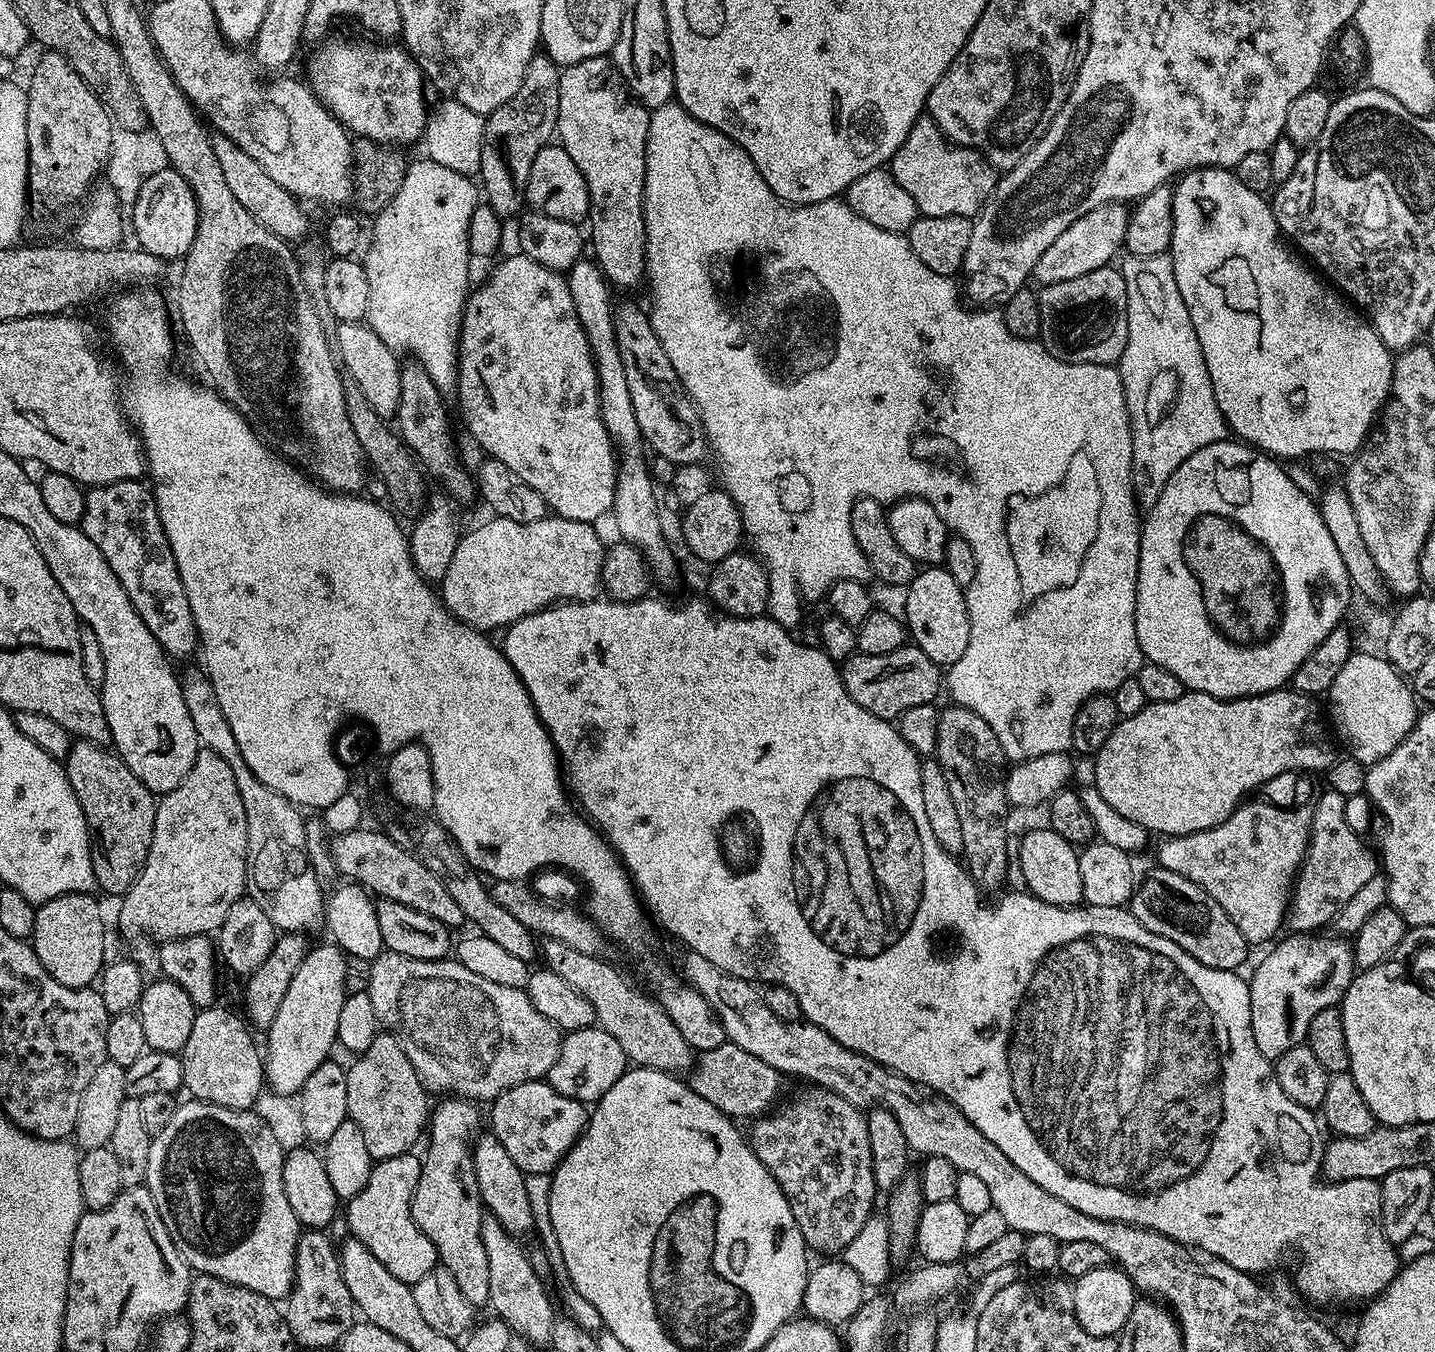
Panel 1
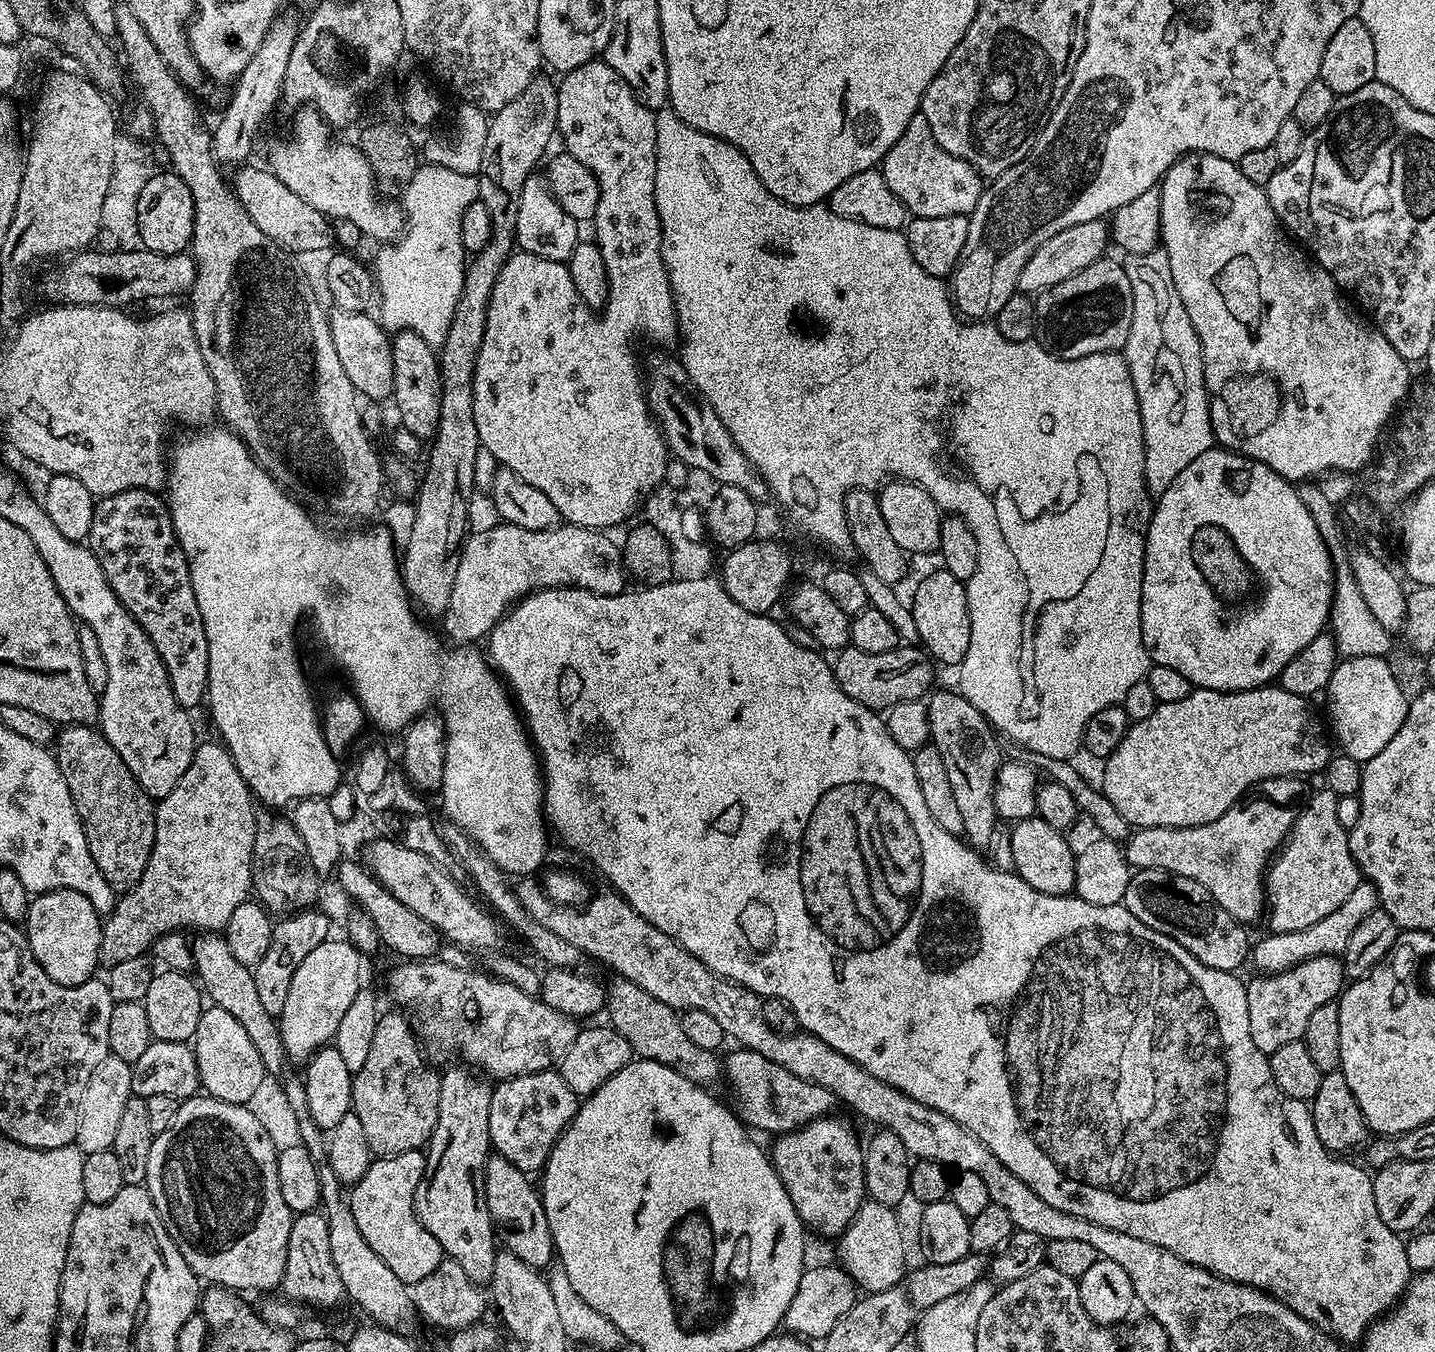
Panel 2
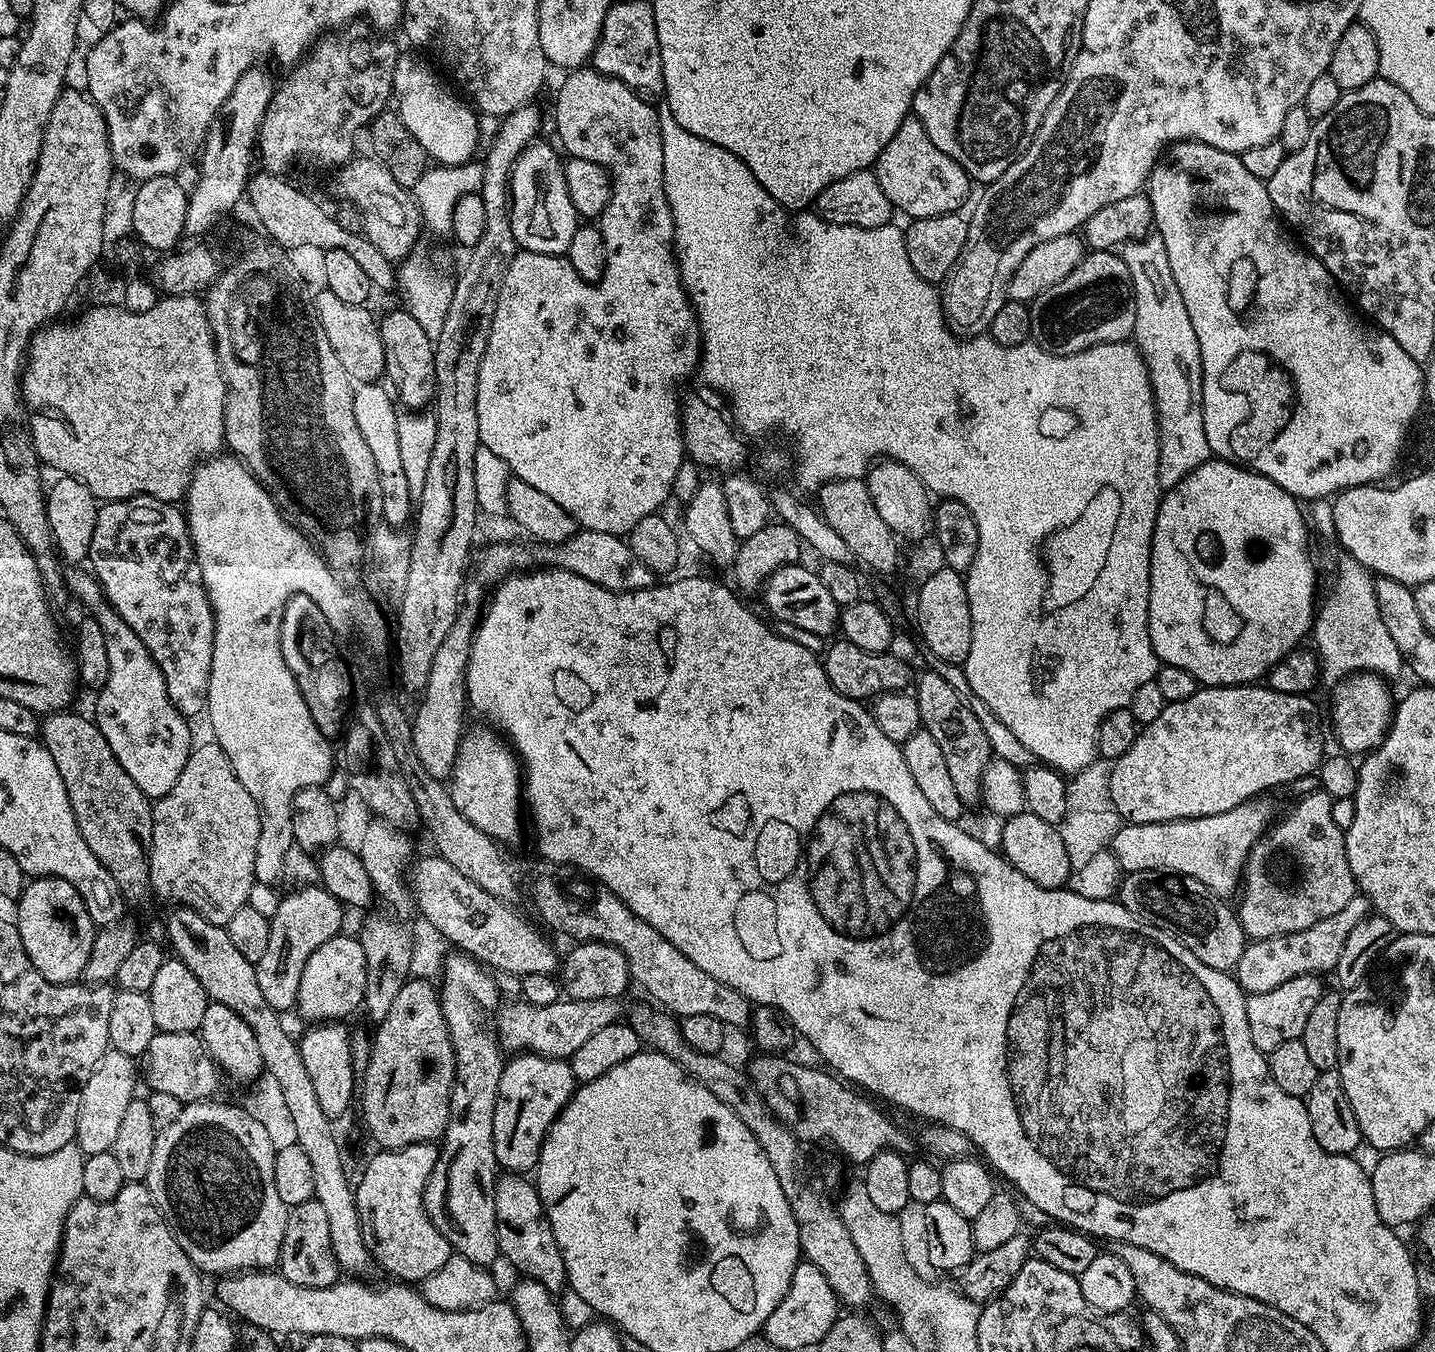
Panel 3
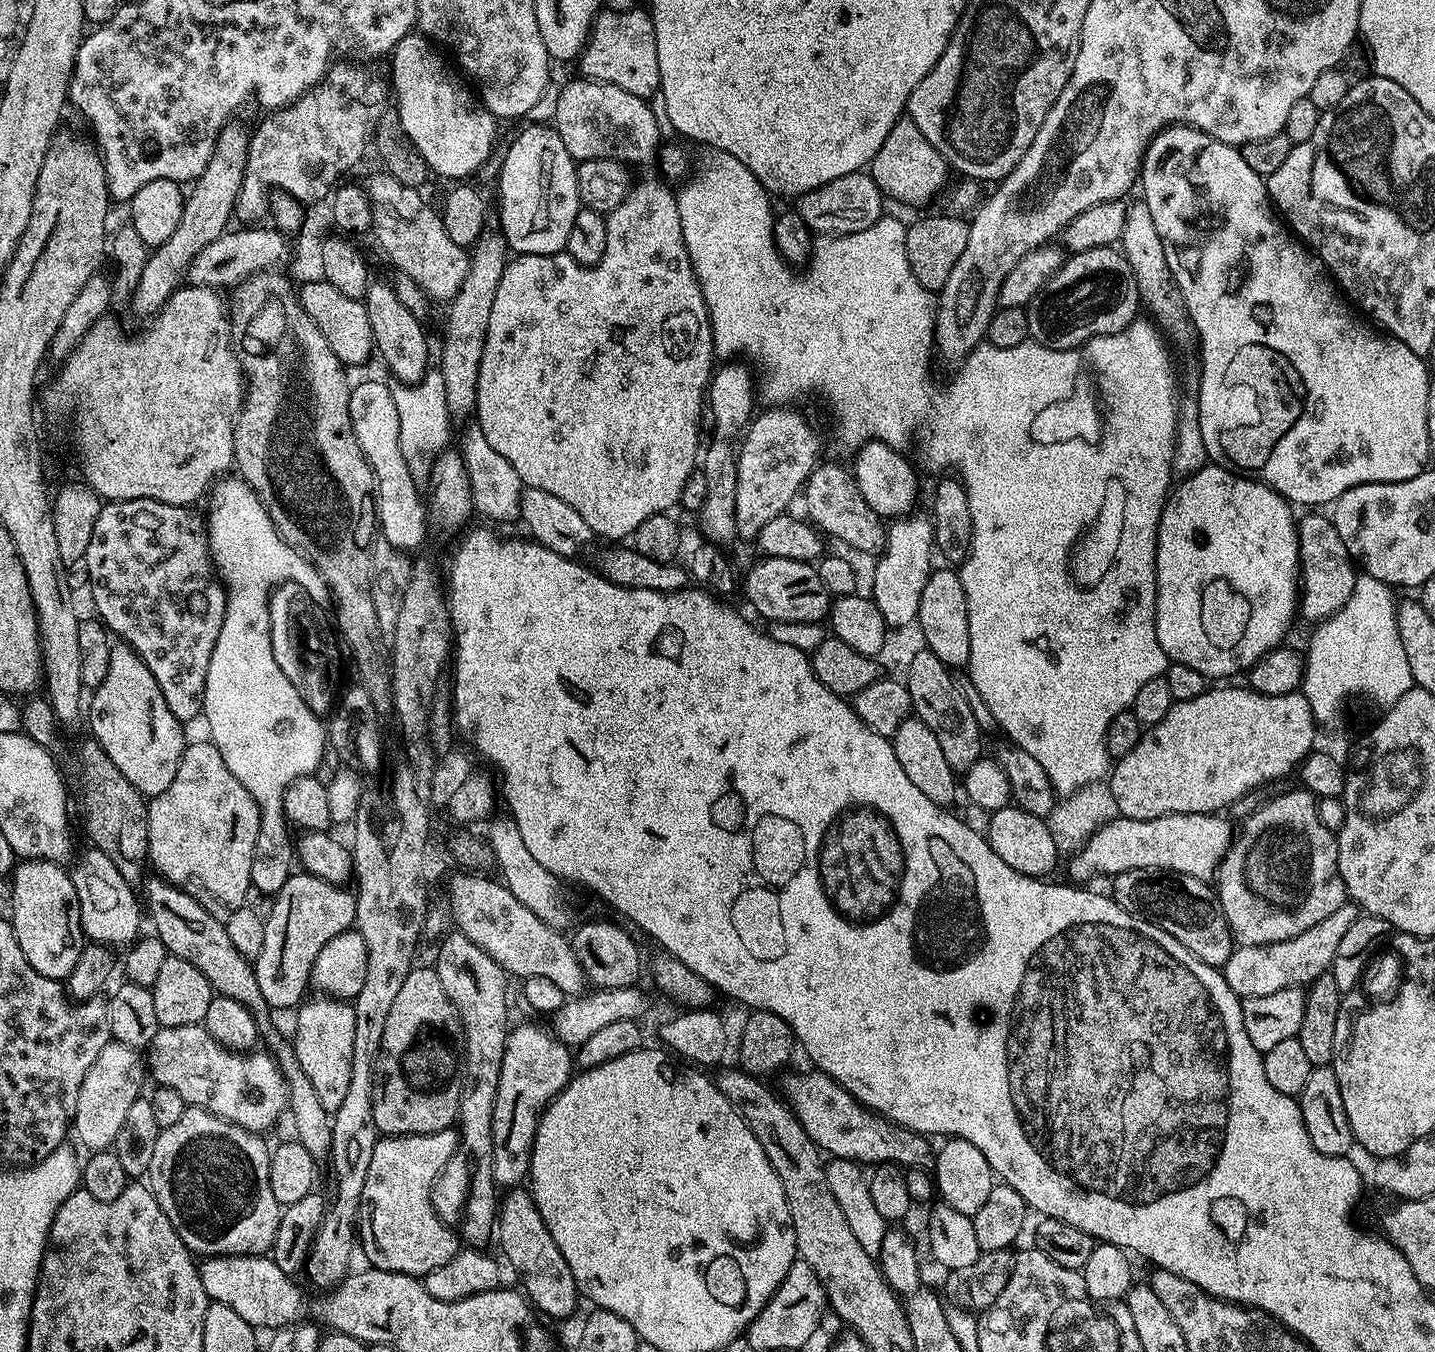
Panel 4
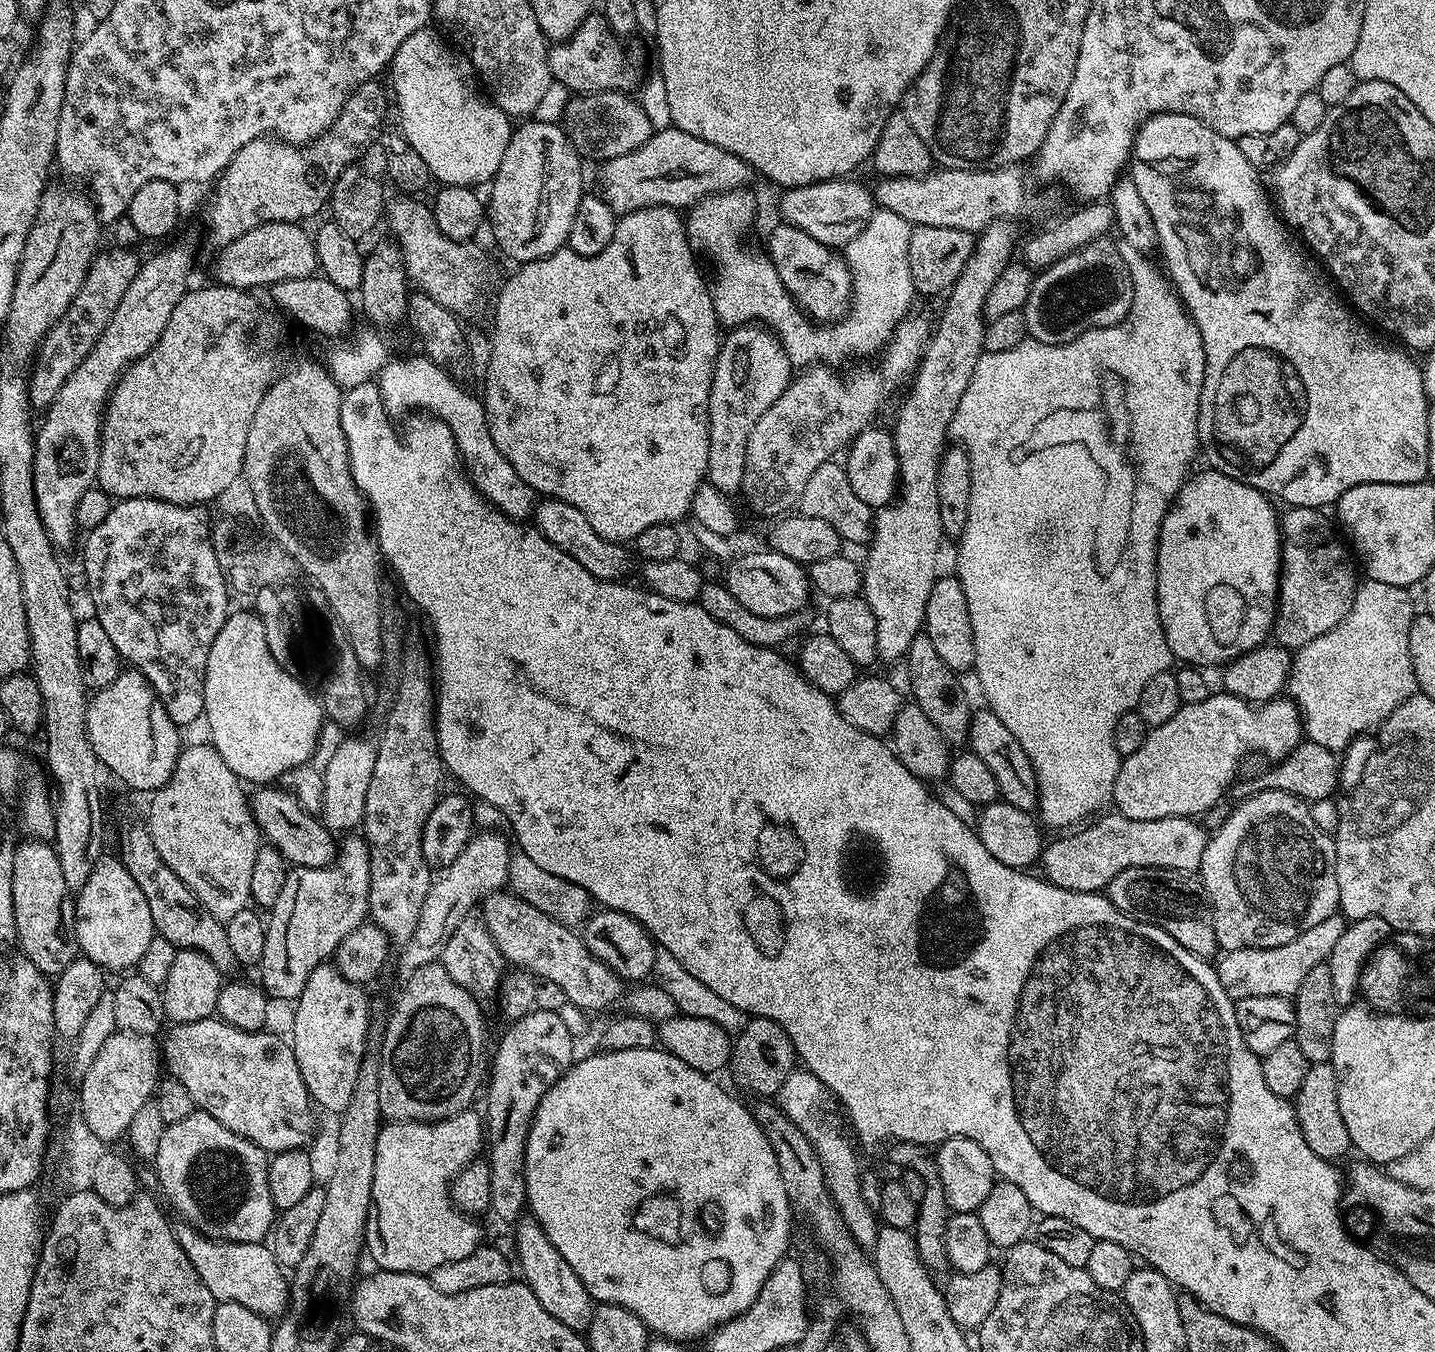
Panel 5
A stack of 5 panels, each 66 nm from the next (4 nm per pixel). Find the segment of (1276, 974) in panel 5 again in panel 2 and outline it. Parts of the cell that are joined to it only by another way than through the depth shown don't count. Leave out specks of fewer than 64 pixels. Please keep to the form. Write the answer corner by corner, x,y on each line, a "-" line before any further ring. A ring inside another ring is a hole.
1362,882
1358,886
1354,886
1354,891
1346,897
1346,902
1342,902
1342,906
1338,906
1338,910
1333,910
1332,913
1326,914
1326,918
1314,922
1314,926
1306,926
1306,930
1294,930
1293,932
1274,932
1265,935
1265,940
1260,940
1257,944
1255,941
1250,948
1250,964
1257,968
1257,973
1271,974
1284,972
1287,968
1298,966
1310,958
1343,957
1346,942
1350,942
1350,938
1353,936
1355,928
1361,924
1362,918
1366,918
1366,914
1377,911
1379,908
1378,890
1374,885

